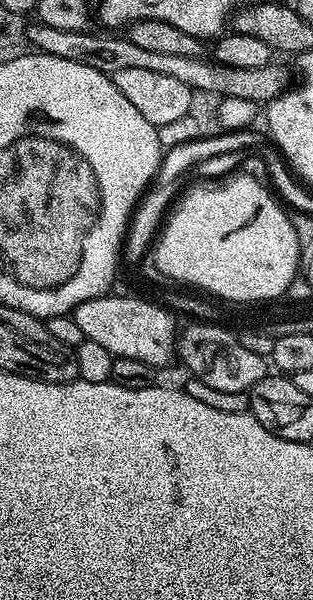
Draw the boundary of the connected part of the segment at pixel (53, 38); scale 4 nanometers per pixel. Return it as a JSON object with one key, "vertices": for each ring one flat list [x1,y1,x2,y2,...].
{"vertices":[[41,24,27,32,26,38,31,42,33,49,40,54,51,54,60,60,72,60,72,64,84,64,84,68,96,68,98,74,112,76,116,72,127,68,145,68,151,72,161,72,164,76,173,76,176,80,188,84,188,88,202,94,218,94,219,99,239,97,244,104,259,102,265,104,276,96,280,96,292,85,292,74,282,66,271,64,264,68,228,68,221,64,199,56,175,56,165,52,147,52,132,44,129,36,117,38,117,33,102,32,106,34,94,34,93,29,84,32,64,32,61,28,48,28]]}

